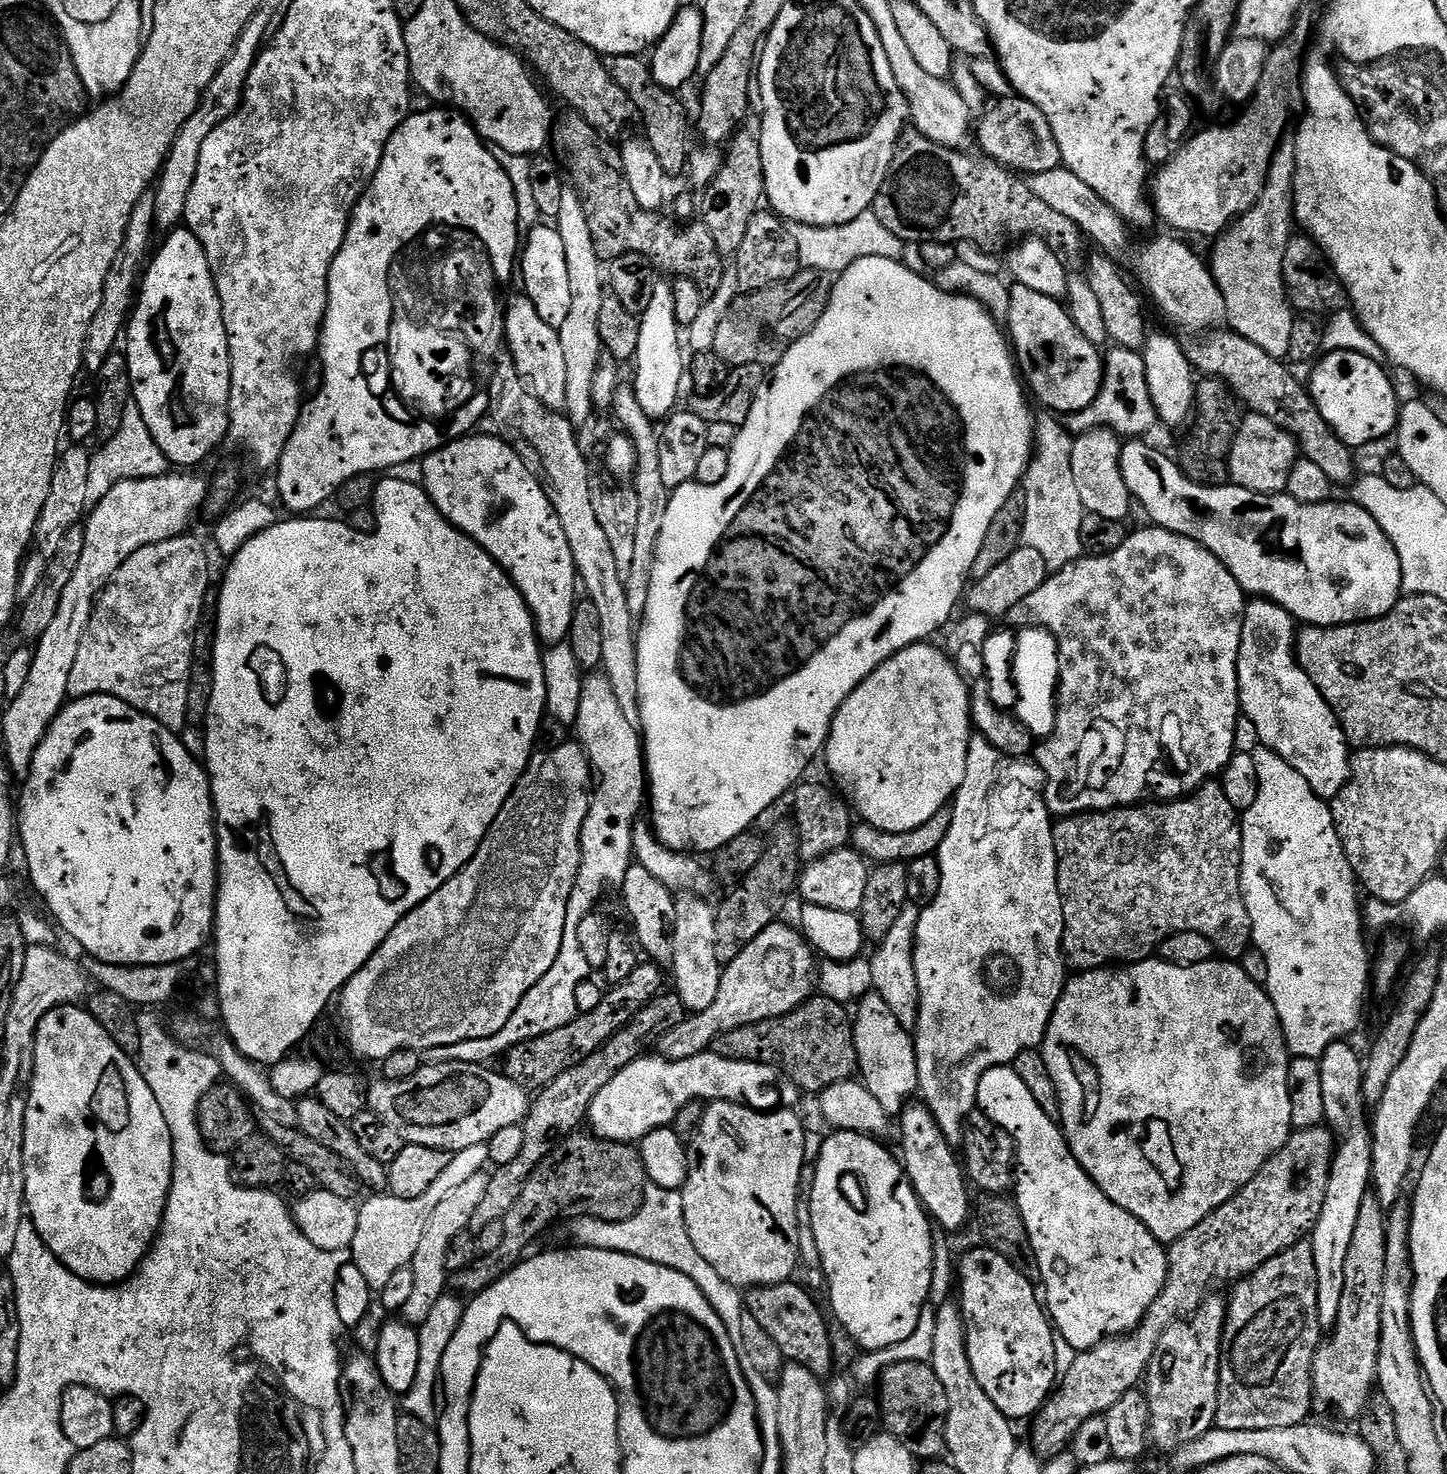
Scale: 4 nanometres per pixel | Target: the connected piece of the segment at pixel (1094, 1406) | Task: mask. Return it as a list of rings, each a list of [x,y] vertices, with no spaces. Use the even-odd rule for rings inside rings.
[[[1327,1127],[1301,1128],[1293,1131],[1287,1142],[1271,1158],[1264,1163],[1262,1170],[1234,1194],[1222,1206],[1218,1206],[1194,1230],[1186,1230],[1182,1238],[1167,1245],[1168,1273],[1166,1282],[1154,1298],[1150,1310],[1142,1318],[1142,1322],[1133,1332],[1126,1332],[1122,1336],[1110,1336],[1107,1340],[1098,1342],[1086,1352],[1077,1352],[1074,1366],[1062,1373],[1058,1387],[1048,1397],[1044,1407],[1036,1413],[1032,1424],[1032,1440],[1030,1447],[1041,1458],[1051,1458],[1060,1455],[1071,1445],[1074,1434],[1082,1422],[1095,1416],[1103,1416],[1122,1398],[1122,1394],[1133,1391],[1145,1379],[1148,1364],[1154,1358],[1154,1350],[1158,1346],[1158,1338],[1171,1324],[1183,1320],[1198,1310],[1198,1306],[1205,1296],[1209,1295],[1215,1280],[1232,1280],[1239,1282],[1252,1275],[1269,1260],[1284,1249],[1301,1243],[1315,1228],[1321,1216],[1322,1206],[1325,1204],[1326,1188],[1329,1186],[1329,1171],[1332,1169],[1334,1155],[1334,1136]]]

